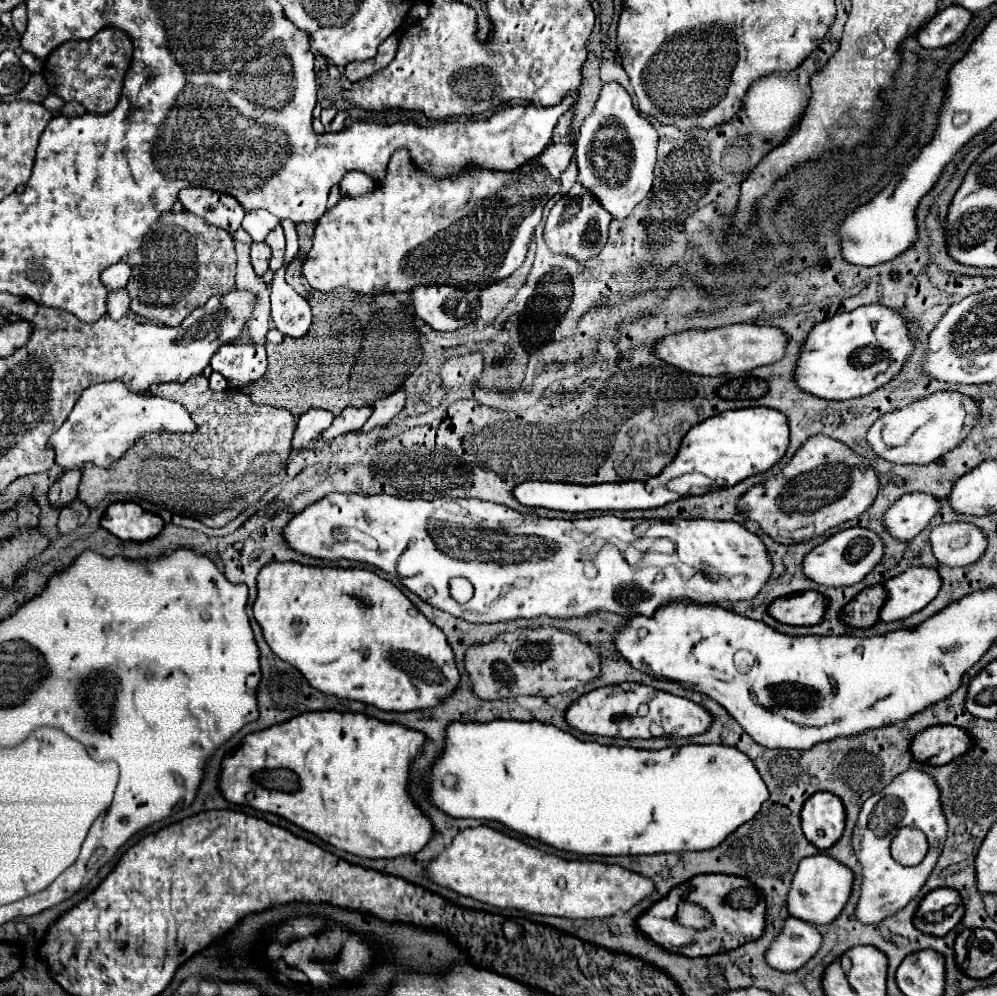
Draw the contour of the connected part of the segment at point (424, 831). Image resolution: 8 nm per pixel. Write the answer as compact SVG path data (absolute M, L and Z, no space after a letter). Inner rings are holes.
M314 711L298 715L276 727L268 727L250 733L242 739L238 751L232 757L222 759L222 773L218 781L220 795L234 805L248 805L258 811L276 813L294 825L318 835L322 841L334 845L336 849L354 853L358 857L380 859L380 857L400 857L418 853L432 837L432 823L424 813L414 807L406 791L408 769L412 757L422 749L424 735L410 731L402 725L382 723L364 713L338 713L338 711ZM272 767L292 767L300 775L300 791L296 795L288 793L266 793L254 783L252 775Z

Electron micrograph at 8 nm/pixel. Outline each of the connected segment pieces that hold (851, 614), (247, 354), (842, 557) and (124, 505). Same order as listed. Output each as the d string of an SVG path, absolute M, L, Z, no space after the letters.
M872 585L860 591L850 603L846 603L840 611L840 621L850 627L872 627L878 621L878 611L884 603L886 595L882 585Z
M226 343L212 355L210 367L222 373L230 387L246 389L248 383L260 379L268 367L266 349L258 343Z
M852 527L846 531L838 531L836 535L828 537L824 543L816 545L802 563L802 571L808 579L812 579L818 585L826 587L848 587L860 583L882 559L882 541L876 533L862 529L862 527Z
M118 501L108 505L100 525L124 541L148 541L162 531L164 521L158 515L140 509L138 503Z

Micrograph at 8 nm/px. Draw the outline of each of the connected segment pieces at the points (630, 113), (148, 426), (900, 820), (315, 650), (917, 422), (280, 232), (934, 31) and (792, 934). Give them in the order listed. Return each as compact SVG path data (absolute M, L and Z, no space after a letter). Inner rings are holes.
M612 81L606 83L600 91L600 97L594 105L594 111L582 121L582 127L578 131L578 139L576 139L576 161L578 161L578 181L592 191L600 205L616 219L624 219L628 217L628 213L650 193L652 181L654 181L654 163L656 163L656 145L658 145L658 133L652 127L652 123L642 117L640 111L634 109L632 99L628 95L628 91Z
M108 381L90 385L82 391L68 419L58 431L52 433L50 445L54 447L56 463L62 469L82 467L88 461L98 467L110 467L128 447L136 443L136 439L162 429L172 433L194 433L196 425L180 403L146 393L132 393L122 381Z
M918 769L904 771L882 789L882 797L880 793L876 793L864 801L858 813L856 829L860 835L860 843L856 845L856 857L862 869L862 889L858 905L854 909L854 917L864 925L874 925L904 909L918 895L944 847L946 817L940 809L940 791L936 787L936 781ZM902 827L916 827L928 837L930 849L924 861L916 867L904 867L890 857L890 843L896 831Z
M270 563L258 575L258 597L252 609L270 649L286 663L292 663L308 679L310 687L324 695L362 701L380 711L414 711L436 707L458 687L460 673L444 633L392 581L372 571Z
M952 391L932 393L926 399L920 399L912 405L896 409L892 413L882 415L868 431L866 441L870 449L890 461L902 465L926 465L954 449L958 443L964 441L964 435L972 431L972 427L980 419L978 405L966 397Z
M276 225L270 235L266 237L266 243L272 247L272 259L270 259L270 269L276 271L282 261L284 261L284 229L282 225Z
M958 5L946 7L938 11L924 27L918 29L916 39L926 49L946 47L964 33L970 19L972 19L972 13L966 11L964 7L958 7Z
M788 917L780 935L772 941L772 947L768 947L766 959L768 965L778 971L796 971L816 955L820 945L822 935L814 925Z

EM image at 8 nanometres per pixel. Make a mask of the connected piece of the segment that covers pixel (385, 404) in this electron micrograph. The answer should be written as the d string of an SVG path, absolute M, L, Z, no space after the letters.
M404 389L388 395L388 399L380 399L374 403L374 413L370 415L370 419L366 421L366 425L362 427L362 431L370 431L374 429L376 425L386 425L390 419L394 419L394 415L398 415L404 407L404 401L406 401L406 395L404 395Z

